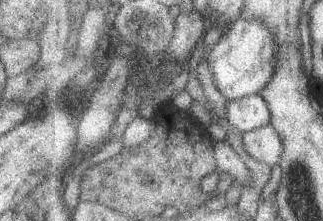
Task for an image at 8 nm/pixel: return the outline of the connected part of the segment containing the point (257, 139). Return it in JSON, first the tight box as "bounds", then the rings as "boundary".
{"bounds":[244,123,285,165],"boundary":[[[273,123],[252,132],[244,132],[244,147],[249,155],[267,165],[280,165],[283,163],[285,143]]]}

